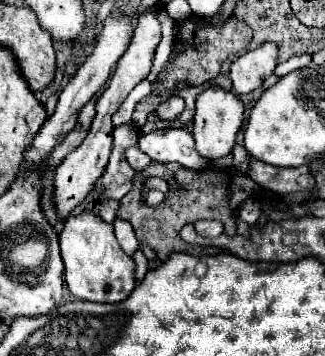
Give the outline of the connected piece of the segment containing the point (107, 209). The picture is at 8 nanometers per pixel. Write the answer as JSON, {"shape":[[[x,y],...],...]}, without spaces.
{"shape":[[[103,198],[103,200],[97,204],[97,214],[99,214],[99,218],[105,220],[105,222],[113,222],[113,220],[115,220],[117,206],[119,206],[117,200],[107,200],[107,198]]]}

